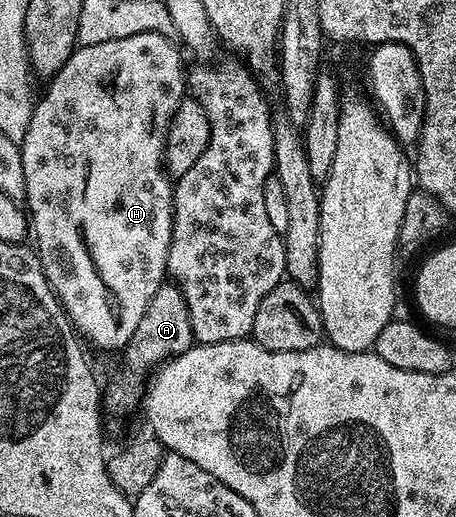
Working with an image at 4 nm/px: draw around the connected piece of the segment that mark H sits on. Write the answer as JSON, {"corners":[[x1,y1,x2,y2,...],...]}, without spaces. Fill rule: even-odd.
{"corners":[[139,32,135,36,123,36,123,40,107,40,107,44,78,45,73,54,59,68,59,72,48,79,45,95,36,99,25,138,19,144,23,156,23,176,25,177,25,202,27,214,31,219,31,238,35,243,37,257,45,273,49,287,56,294,58,302,69,315,78,335,86,343,98,346,101,350,124,348,131,340,151,296,167,278,165,264,167,252,173,239,173,188,170,175,163,169,165,143,173,117,187,94,187,66,181,63,182,51,168,38,155,32]]}

